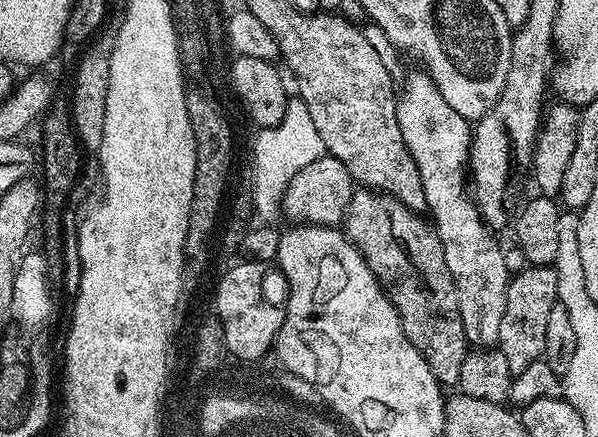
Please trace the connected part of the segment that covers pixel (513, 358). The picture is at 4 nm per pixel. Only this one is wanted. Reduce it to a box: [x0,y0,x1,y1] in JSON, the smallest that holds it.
[497,266,558,374]

